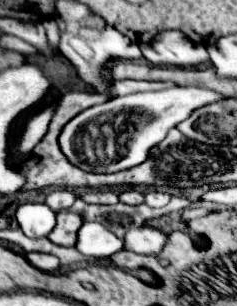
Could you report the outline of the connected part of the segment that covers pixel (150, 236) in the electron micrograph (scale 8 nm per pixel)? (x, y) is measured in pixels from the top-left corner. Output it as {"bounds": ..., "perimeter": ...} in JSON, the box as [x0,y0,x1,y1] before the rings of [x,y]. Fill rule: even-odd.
{"bounds":[123,227,165,255],"perimeter":[[[135,227],[129,229],[127,235],[123,237],[125,241],[125,249],[133,251],[133,253],[143,253],[143,255],[151,255],[151,253],[159,253],[161,247],[165,245],[165,235],[153,227]]]}

